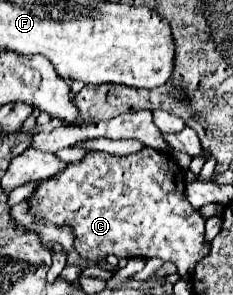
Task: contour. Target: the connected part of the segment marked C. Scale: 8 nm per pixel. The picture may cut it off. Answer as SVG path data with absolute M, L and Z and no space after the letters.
M143 149L135 155L115 157L101 151L91 151L81 163L67 165L67 169L51 179L43 181L29 197L31 213L47 219L55 225L69 225L75 231L75 249L83 259L101 261L107 255L115 257L159 257L177 265L181 277L191 277L195 265L209 255L209 243L205 241L205 217L199 209L193 209L185 197L185 175L175 163L173 155Z

